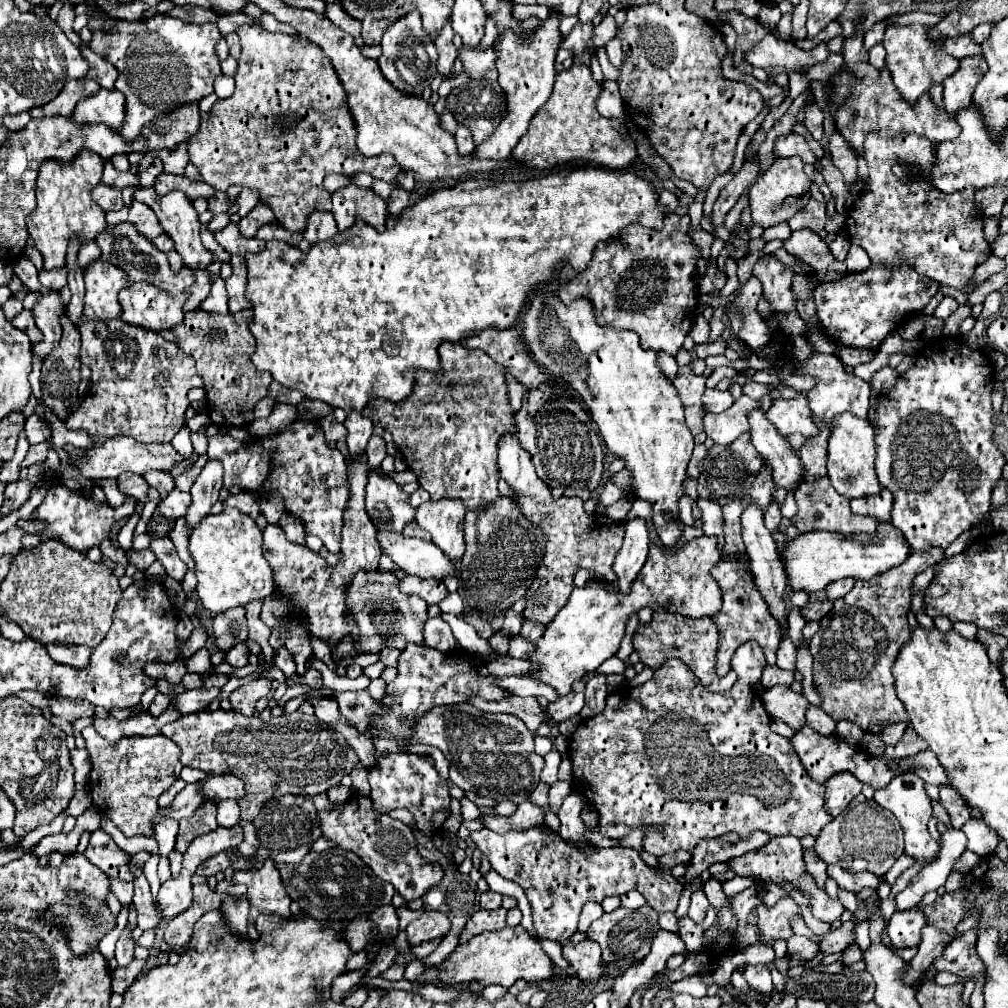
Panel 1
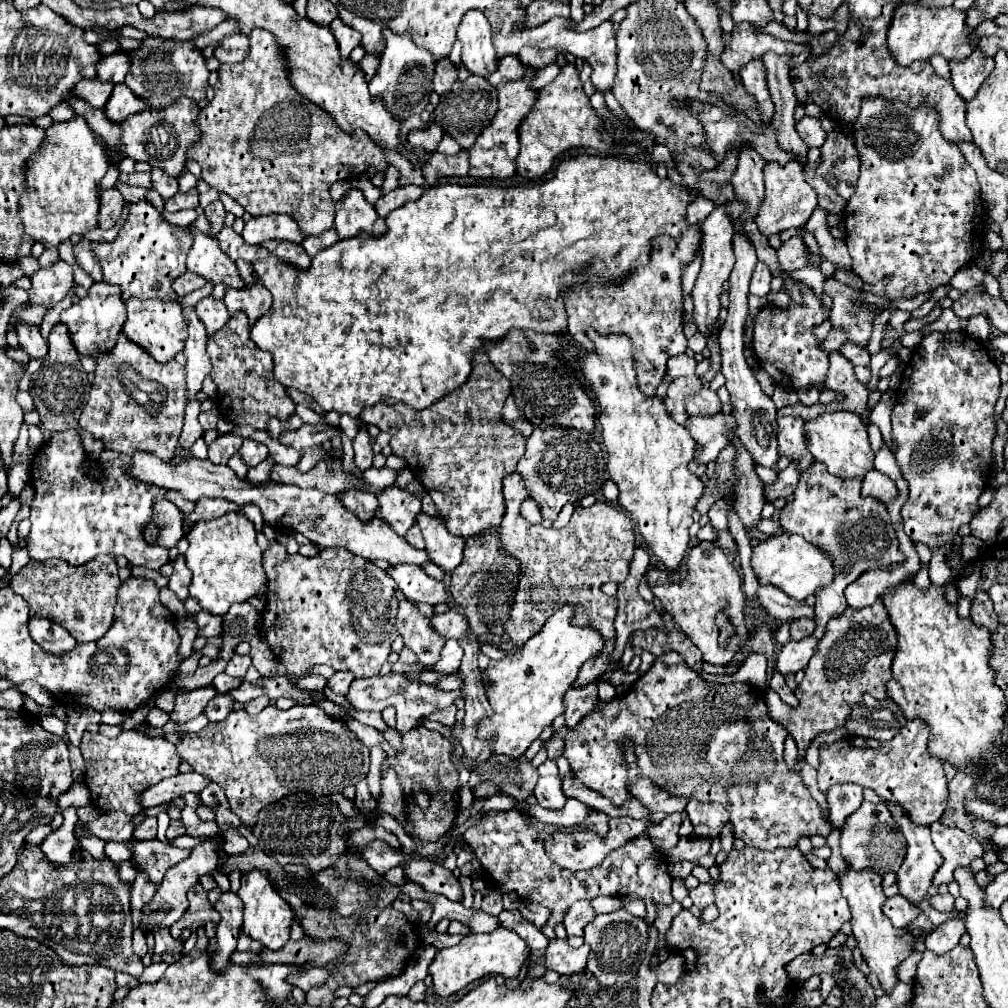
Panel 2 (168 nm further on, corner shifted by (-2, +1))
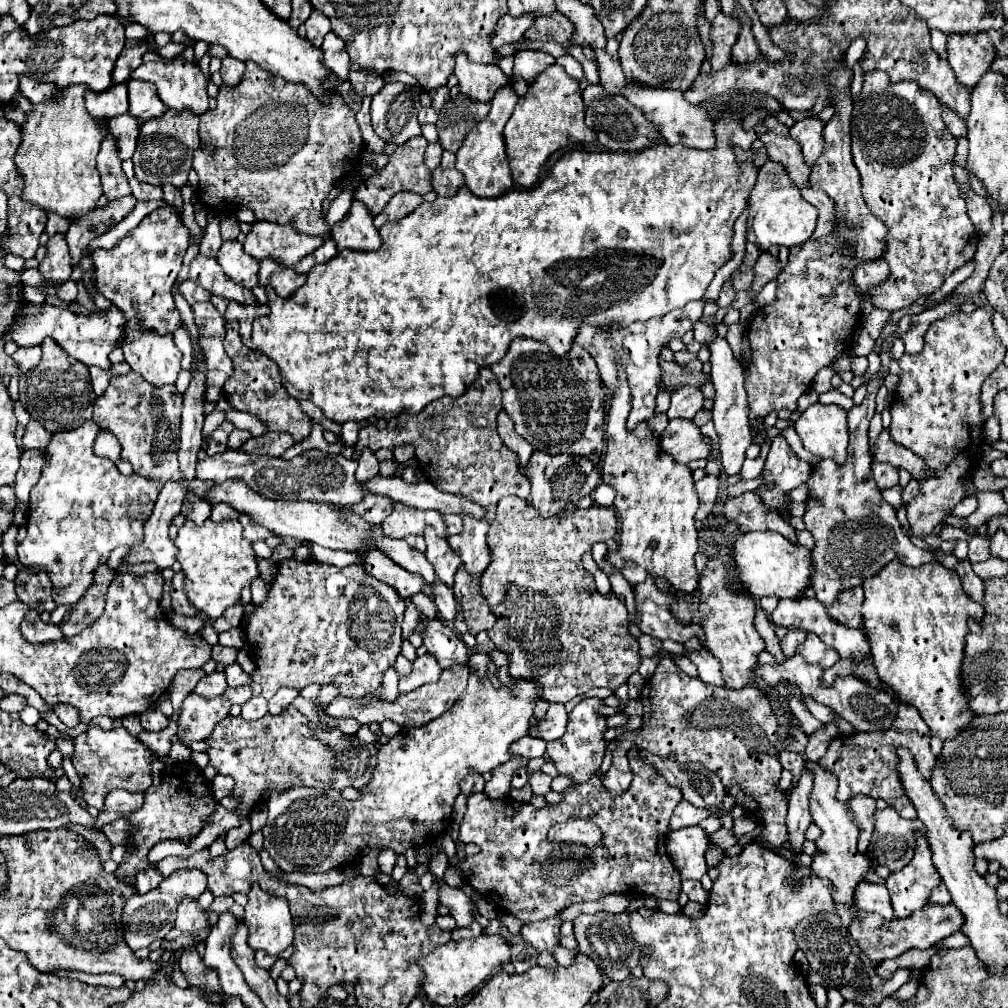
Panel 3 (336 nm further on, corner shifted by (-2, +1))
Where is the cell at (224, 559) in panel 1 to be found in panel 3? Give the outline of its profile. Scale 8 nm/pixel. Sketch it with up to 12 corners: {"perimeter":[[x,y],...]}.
{"perimeter":[[186,520],[188,602],[212,620],[258,576],[240,522]]}

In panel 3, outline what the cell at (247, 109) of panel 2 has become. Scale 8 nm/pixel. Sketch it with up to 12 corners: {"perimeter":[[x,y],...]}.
{"perimeter":[[254,62],[200,118],[198,198],[324,236],[360,166],[330,104]]}

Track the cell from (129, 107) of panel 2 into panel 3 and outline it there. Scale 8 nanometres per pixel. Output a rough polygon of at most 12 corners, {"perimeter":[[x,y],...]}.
{"perimeter":[[128,80],[132,116],[140,120],[164,114],[156,86]]}

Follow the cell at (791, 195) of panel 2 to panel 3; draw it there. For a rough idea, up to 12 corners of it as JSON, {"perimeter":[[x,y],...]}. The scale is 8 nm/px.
{"perimeter":[[776,162],[758,170],[746,240],[802,246],[818,210]]}

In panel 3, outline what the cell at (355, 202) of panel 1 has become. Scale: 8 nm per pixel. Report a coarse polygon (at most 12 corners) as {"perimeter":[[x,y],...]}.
{"perimeter":[[356,200],[332,226],[338,250],[382,246],[374,216]]}

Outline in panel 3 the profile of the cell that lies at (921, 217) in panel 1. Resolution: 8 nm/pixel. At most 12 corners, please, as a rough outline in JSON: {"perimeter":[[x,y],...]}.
{"perimeter":[[864,74],[862,196],[888,226],[876,308],[936,292],[976,252],[956,138],[916,82]]}

